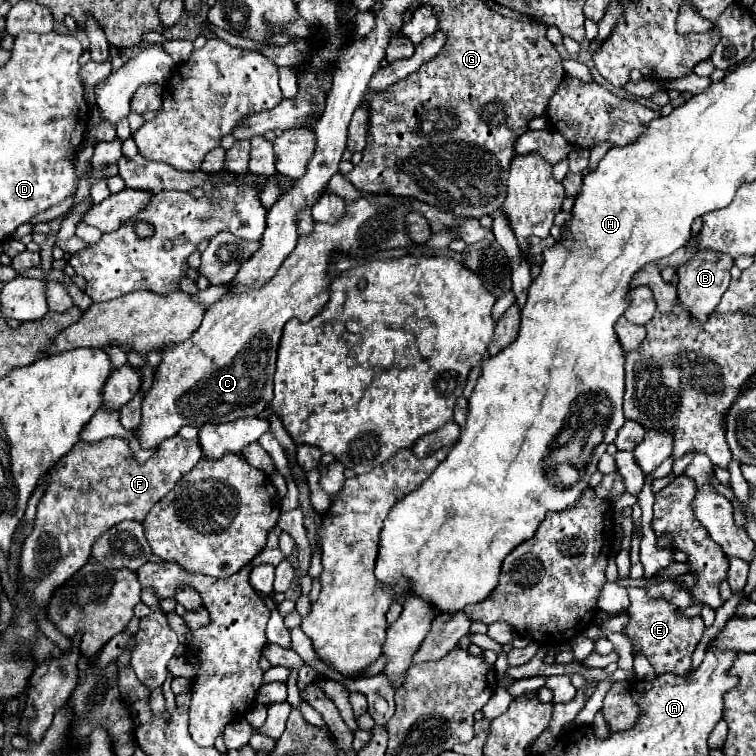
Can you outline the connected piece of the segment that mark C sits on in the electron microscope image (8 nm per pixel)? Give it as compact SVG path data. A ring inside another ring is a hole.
M382 192L382 194L376 194L376 202L370 202L368 198L358 198L354 202L346 202L346 212L342 214L340 220L336 220L334 224L328 224L328 222L314 222L314 230L308 234L308 236L300 236L298 238L298 246L294 248L294 252L282 262L282 266L278 268L276 276L270 278L264 286L256 288L256 290L246 290L246 292L228 292L222 296L222 300L214 302L212 306L208 306L206 310L206 316L200 324L200 328L186 340L186 342L180 342L180 344L164 344L162 348L158 348L158 352L162 354L162 360L154 372L154 382L150 386L150 390L146 392L144 400L142 400L142 420L140 420L140 426L136 428L136 436L140 440L140 446L144 450L148 448L156 448L160 446L166 438L174 436L182 426L204 426L206 422L212 422L212 424L222 424L222 422L230 422L230 420L236 420L236 418L244 418L244 416L258 416L264 412L264 408L268 406L268 402L272 400L272 378L274 378L274 372L276 372L276 350L278 350L278 342L280 342L280 334L282 334L282 328L284 324L290 320L290 318L300 318L302 316L302 322L308 322L312 320L330 300L330 268L332 268L332 258L334 256L348 256L348 258L370 258L378 252L386 252L386 250L408 250L414 242L410 242L410 236L408 236L408 230L406 230L406 216L412 212L410 210L410 204L408 204L410 198L400 198L400 196L394 196L390 192Z

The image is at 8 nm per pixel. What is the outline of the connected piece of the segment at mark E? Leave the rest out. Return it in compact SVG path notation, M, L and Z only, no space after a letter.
M629 587L627 590L630 606L626 610L628 624L624 626L624 634L632 642L632 652L644 654L658 676L668 674L668 672L676 676L686 676L686 672L690 670L692 652L704 632L704 620L700 616L684 618L678 606L674 606L666 598L650 598L646 594L646 588Z

